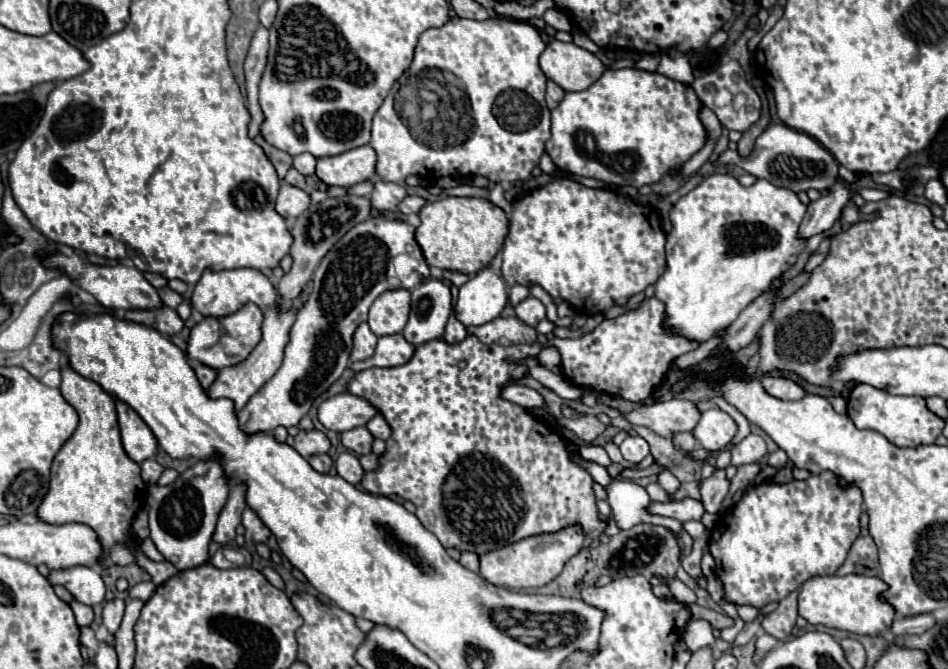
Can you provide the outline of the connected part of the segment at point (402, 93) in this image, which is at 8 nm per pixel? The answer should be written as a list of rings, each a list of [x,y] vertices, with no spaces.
[[[454,16],[444,26],[426,30],[418,40],[410,68],[404,72],[402,78],[396,80],[396,84],[388,92],[384,104],[374,114],[370,146],[376,150],[376,156],[378,156],[376,174],[384,182],[398,182],[398,184],[402,184],[412,174],[418,174],[422,180],[426,180],[430,184],[434,184],[436,178],[442,178],[442,176],[466,180],[474,174],[486,176],[490,182],[524,182],[524,180],[528,180],[532,168],[536,168],[540,162],[546,140],[550,138],[550,110],[544,100],[546,76],[538,64],[538,54],[542,54],[544,48],[546,48],[546,44],[542,42],[542,38],[534,26],[530,26],[528,22],[516,22],[516,20],[508,20],[508,18],[488,18],[488,20],[478,22],[478,20]]]

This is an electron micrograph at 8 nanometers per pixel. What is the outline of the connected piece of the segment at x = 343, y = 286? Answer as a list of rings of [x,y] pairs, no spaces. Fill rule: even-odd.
[[[384,216],[368,218],[368,220],[360,222],[358,226],[354,226],[350,232],[346,232],[330,248],[330,252],[322,258],[322,262],[318,264],[318,268],[312,276],[312,292],[308,296],[308,302],[302,304],[300,312],[296,314],[296,322],[290,330],[290,342],[286,346],[282,366],[266,382],[266,386],[262,386],[262,390],[258,390],[258,394],[254,394],[250,398],[250,402],[238,412],[240,428],[244,432],[254,434],[254,432],[272,432],[276,426],[286,426],[286,428],[298,426],[300,418],[308,414],[314,398],[318,394],[322,394],[324,390],[328,390],[330,384],[334,380],[338,380],[340,374],[344,372],[344,368],[348,366],[350,352],[352,352],[352,334],[360,322],[366,322],[372,302],[382,292],[398,290],[398,288],[410,290],[412,286],[418,286],[420,282],[430,278],[430,266],[426,264],[422,248],[418,246],[418,242],[414,238],[414,230],[416,230],[414,226],[410,226],[408,222],[398,220],[398,218],[384,218]],[[400,254],[406,254],[406,256],[418,260],[418,268],[414,268],[408,276],[398,276],[398,272],[394,268],[394,258]]]

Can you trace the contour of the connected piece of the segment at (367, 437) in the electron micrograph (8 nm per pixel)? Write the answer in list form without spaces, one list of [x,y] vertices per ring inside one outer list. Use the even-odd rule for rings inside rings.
[[[364,426],[346,430],[346,432],[340,434],[340,442],[344,444],[344,448],[346,450],[352,450],[358,456],[372,452],[372,440],[374,440],[372,434]]]

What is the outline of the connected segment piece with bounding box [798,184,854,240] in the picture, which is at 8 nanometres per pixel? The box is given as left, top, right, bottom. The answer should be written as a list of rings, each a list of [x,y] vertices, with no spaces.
[[[836,184],[830,188],[830,194],[822,196],[816,202],[808,204],[808,212],[798,228],[798,238],[808,240],[814,234],[828,232],[834,222],[840,218],[842,208],[848,204],[854,190],[848,190],[844,184]]]

